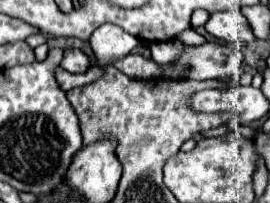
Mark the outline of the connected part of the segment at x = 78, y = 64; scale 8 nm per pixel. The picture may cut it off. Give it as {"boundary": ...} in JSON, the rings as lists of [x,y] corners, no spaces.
{"boundary":[[[64,49],[64,57],[60,63],[62,69],[70,73],[84,73],[90,67],[90,59],[80,49]]]}

